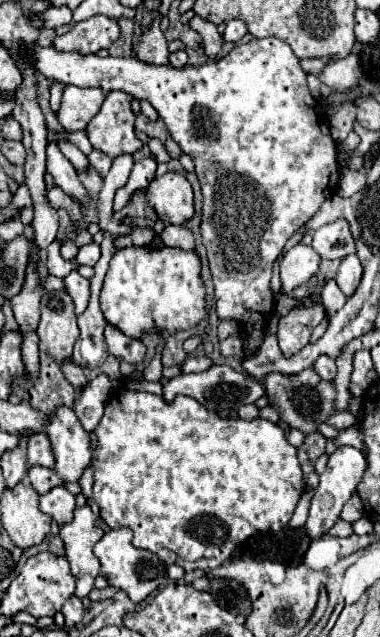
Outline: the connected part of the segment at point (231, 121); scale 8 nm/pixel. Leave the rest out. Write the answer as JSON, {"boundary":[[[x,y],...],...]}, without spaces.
{"boundary":[[[252,38],[246,44],[236,44],[232,48],[230,54],[226,54],[220,60],[212,60],[200,66],[186,66],[186,68],[170,68],[170,66],[156,66],[156,64],[148,64],[142,62],[138,58],[100,58],[96,54],[80,54],[80,52],[60,52],[54,46],[26,46],[26,48],[18,48],[18,52],[22,52],[24,58],[30,58],[32,66],[44,74],[48,80],[60,80],[64,84],[74,84],[80,88],[96,88],[100,86],[104,90],[104,94],[112,92],[112,90],[122,90],[138,100],[148,100],[158,116],[164,120],[170,136],[174,138],[174,142],[182,148],[184,154],[188,154],[194,160],[196,166],[196,176],[200,180],[202,186],[202,222],[200,222],[200,236],[202,236],[202,244],[206,248],[206,256],[208,256],[208,264],[210,264],[210,272],[214,278],[214,290],[216,290],[216,312],[218,318],[234,318],[240,322],[242,328],[264,328],[266,320],[272,316],[272,306],[274,306],[274,296],[270,292],[270,278],[272,278],[272,264],[278,258],[278,254],[282,252],[284,244],[288,242],[288,238],[292,238],[292,234],[304,226],[304,222],[308,222],[318,208],[322,206],[324,200],[328,200],[334,192],[334,188],[338,186],[340,180],[340,166],[338,166],[338,146],[334,142],[334,138],[330,136],[330,124],[326,114],[322,112],[322,108],[318,108],[318,102],[312,98],[308,84],[306,84],[306,72],[300,68],[300,60],[296,58],[296,54],[290,50],[290,46],[286,42],[282,42],[280,38]]]}

